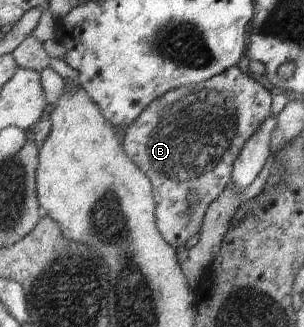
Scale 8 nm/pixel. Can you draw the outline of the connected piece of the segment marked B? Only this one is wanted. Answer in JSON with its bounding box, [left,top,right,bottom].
[121,66,273,249]

